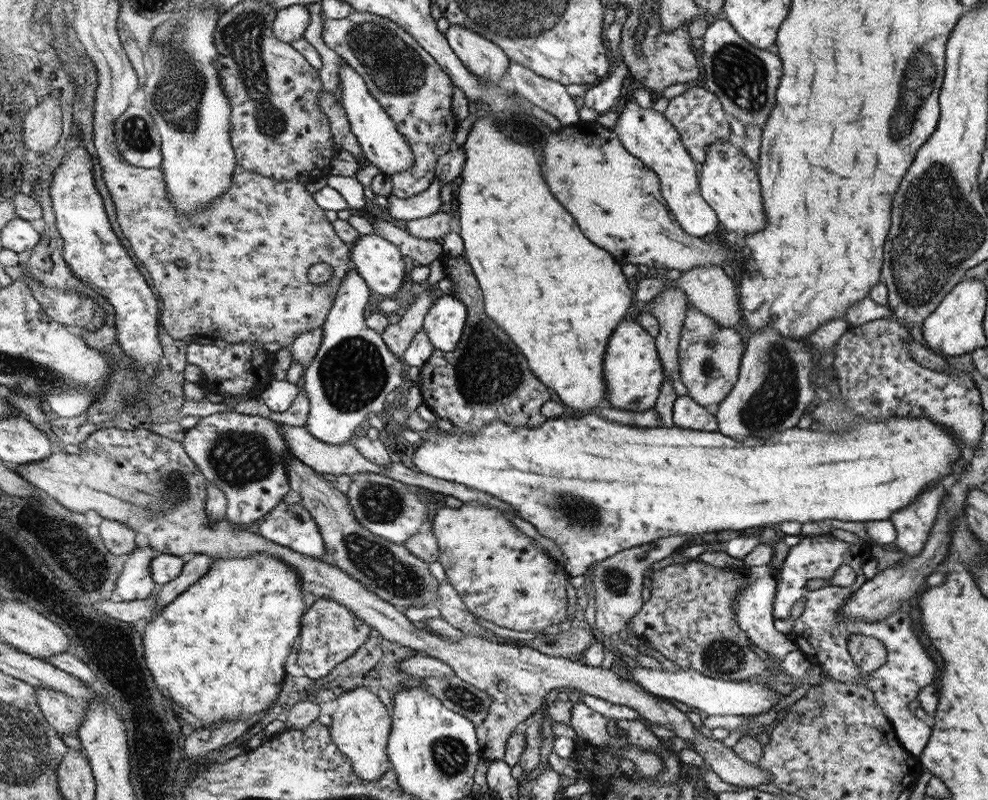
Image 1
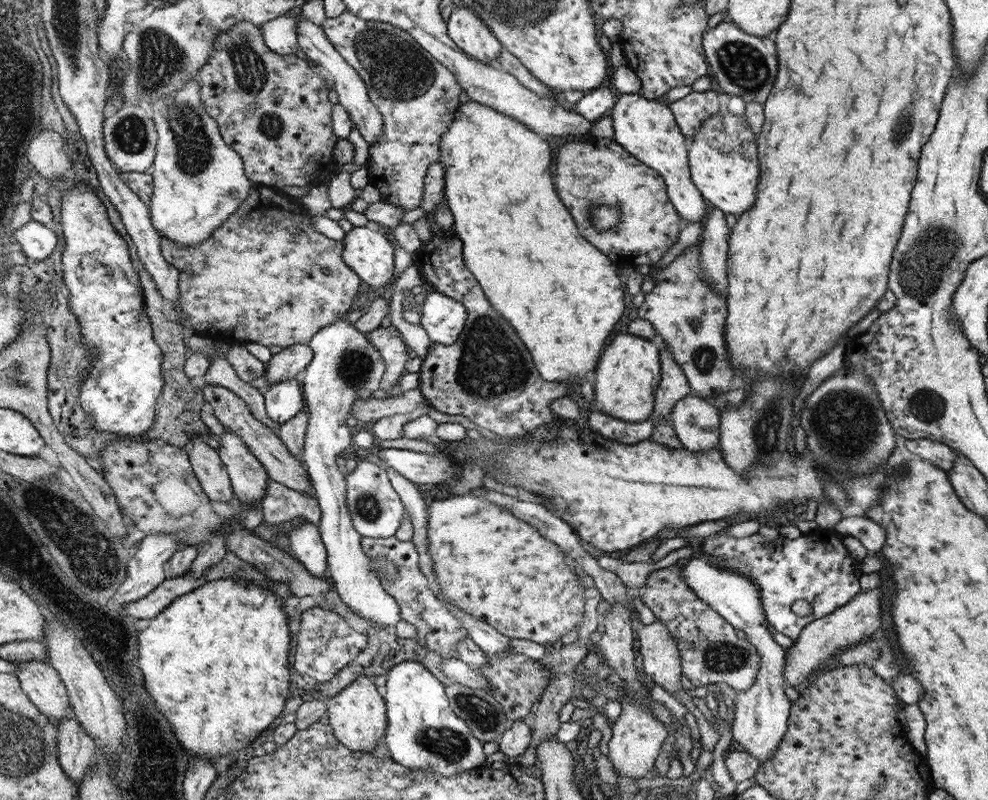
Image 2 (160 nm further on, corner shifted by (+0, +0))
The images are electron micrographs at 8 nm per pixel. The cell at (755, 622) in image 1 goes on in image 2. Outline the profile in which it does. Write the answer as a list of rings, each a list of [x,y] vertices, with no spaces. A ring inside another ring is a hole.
[[[702,558],[681,563],[681,577],[698,597],[724,617],[734,629],[742,630],[746,640],[756,648],[760,656],[761,667],[754,685],[736,694],[735,700],[732,701],[735,706],[735,719],[731,724],[731,731],[734,740],[742,745],[744,751],[758,759],[760,765],[764,765],[780,747],[779,742],[782,742],[782,737],[787,731],[792,702],[788,700],[784,691],[786,681],[783,665],[786,664],[786,652],[769,634],[770,625],[764,617],[759,586],[741,574],[721,570]]]

